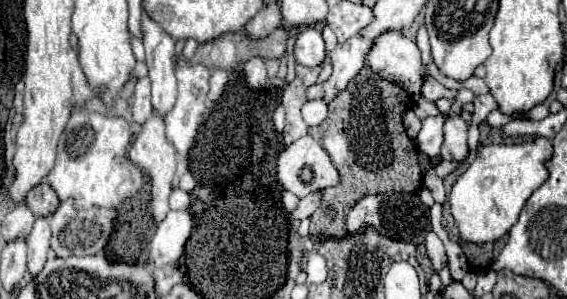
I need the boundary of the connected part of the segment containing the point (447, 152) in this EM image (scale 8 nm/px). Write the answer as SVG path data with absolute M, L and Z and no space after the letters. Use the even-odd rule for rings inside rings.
M462 117L448 119L444 123L444 145L442 145L442 159L462 161L468 155L468 127Z

